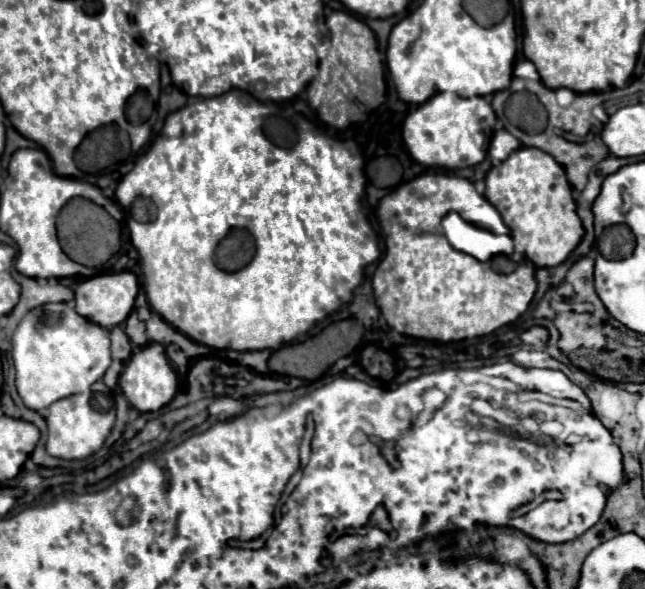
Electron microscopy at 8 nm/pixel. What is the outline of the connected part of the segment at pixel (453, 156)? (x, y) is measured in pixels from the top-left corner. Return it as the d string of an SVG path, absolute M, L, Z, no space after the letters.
M440 92L406 116L402 126L404 145L414 161L438 168L466 168L486 158L488 142L494 134L496 116L482 96L462 98Z

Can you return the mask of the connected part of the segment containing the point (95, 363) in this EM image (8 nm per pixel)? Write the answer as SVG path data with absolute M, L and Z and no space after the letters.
M74 302L44 304L30 310L12 336L15 385L22 402L32 410L48 408L52 402L86 392L110 366L108 330L78 316Z

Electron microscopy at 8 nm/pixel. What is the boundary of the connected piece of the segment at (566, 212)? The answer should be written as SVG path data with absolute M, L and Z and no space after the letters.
M520 146L504 162L492 166L486 174L484 196L500 212L516 250L522 250L538 268L562 264L584 234L564 168L540 148Z

